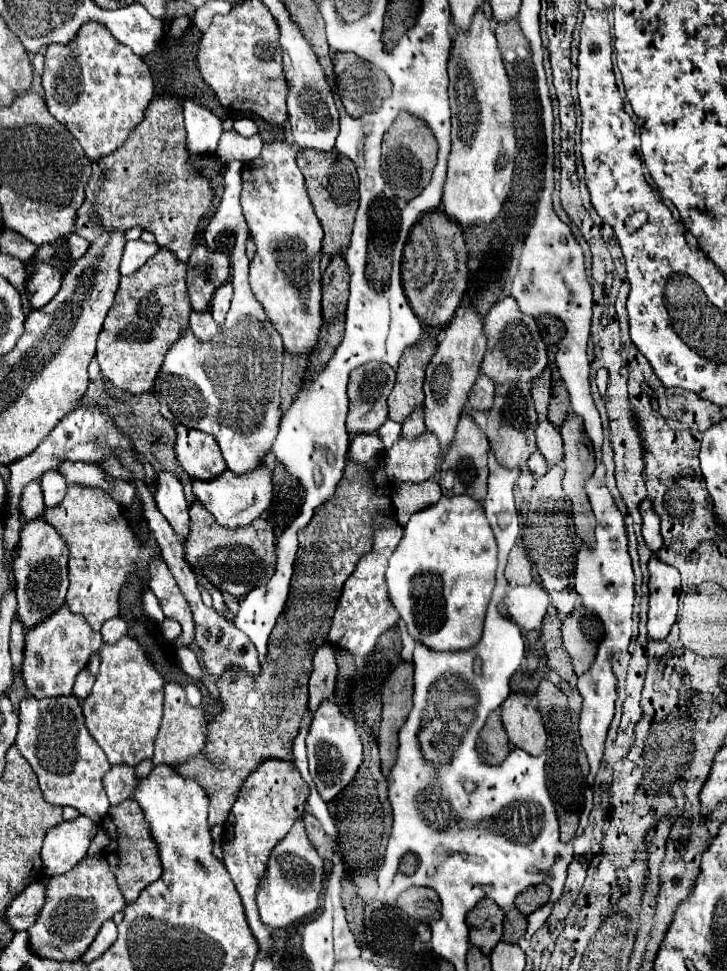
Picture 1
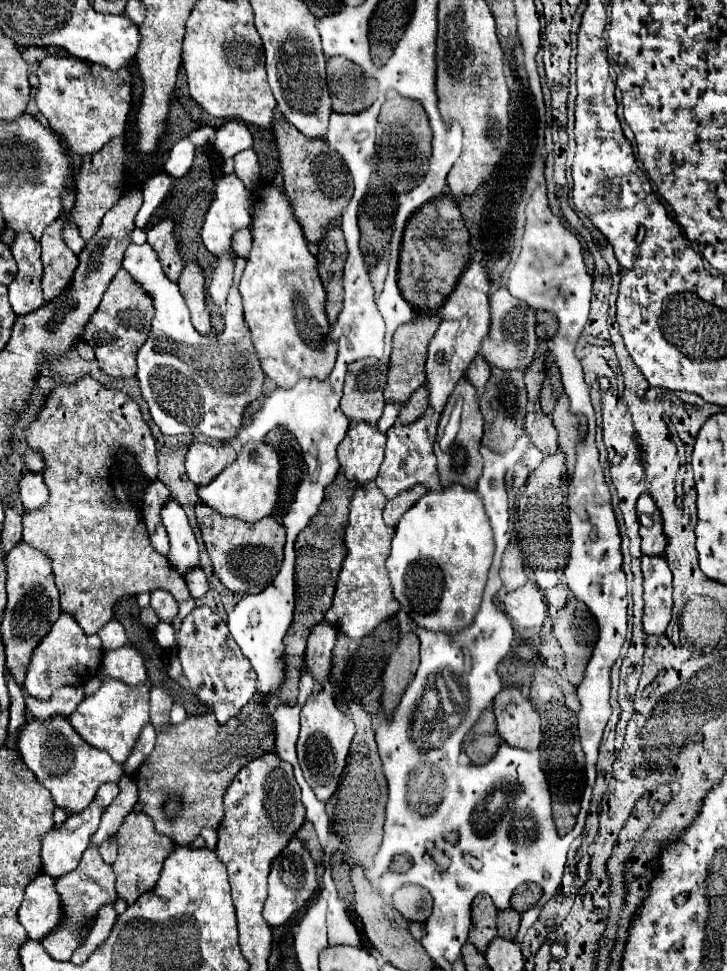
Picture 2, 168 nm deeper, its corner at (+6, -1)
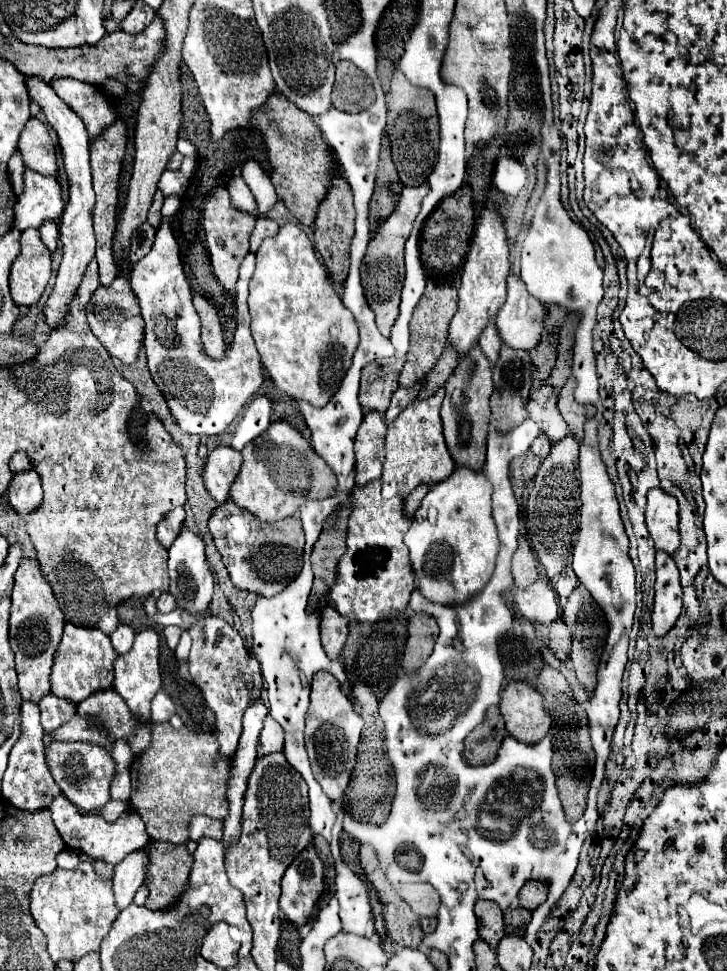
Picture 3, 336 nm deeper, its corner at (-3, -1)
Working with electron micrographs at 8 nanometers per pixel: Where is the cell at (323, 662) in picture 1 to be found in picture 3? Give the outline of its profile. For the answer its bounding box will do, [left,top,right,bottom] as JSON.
[321,604,349,658]

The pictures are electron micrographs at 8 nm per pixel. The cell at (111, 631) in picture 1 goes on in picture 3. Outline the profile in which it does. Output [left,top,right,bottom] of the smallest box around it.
[109,624,135,654]

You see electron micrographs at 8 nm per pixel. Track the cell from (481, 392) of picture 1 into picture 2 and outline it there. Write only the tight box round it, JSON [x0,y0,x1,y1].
[466,354,490,392]

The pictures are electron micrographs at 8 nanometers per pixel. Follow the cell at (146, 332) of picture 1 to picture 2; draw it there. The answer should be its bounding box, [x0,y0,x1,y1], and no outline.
[84,270,154,378]

